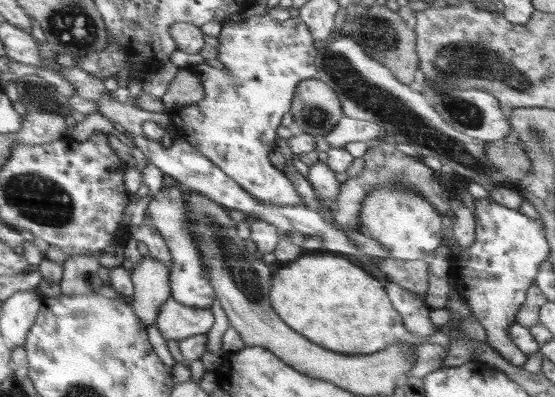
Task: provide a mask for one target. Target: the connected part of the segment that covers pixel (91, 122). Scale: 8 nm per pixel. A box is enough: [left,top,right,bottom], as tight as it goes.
[67,112,136,147]

